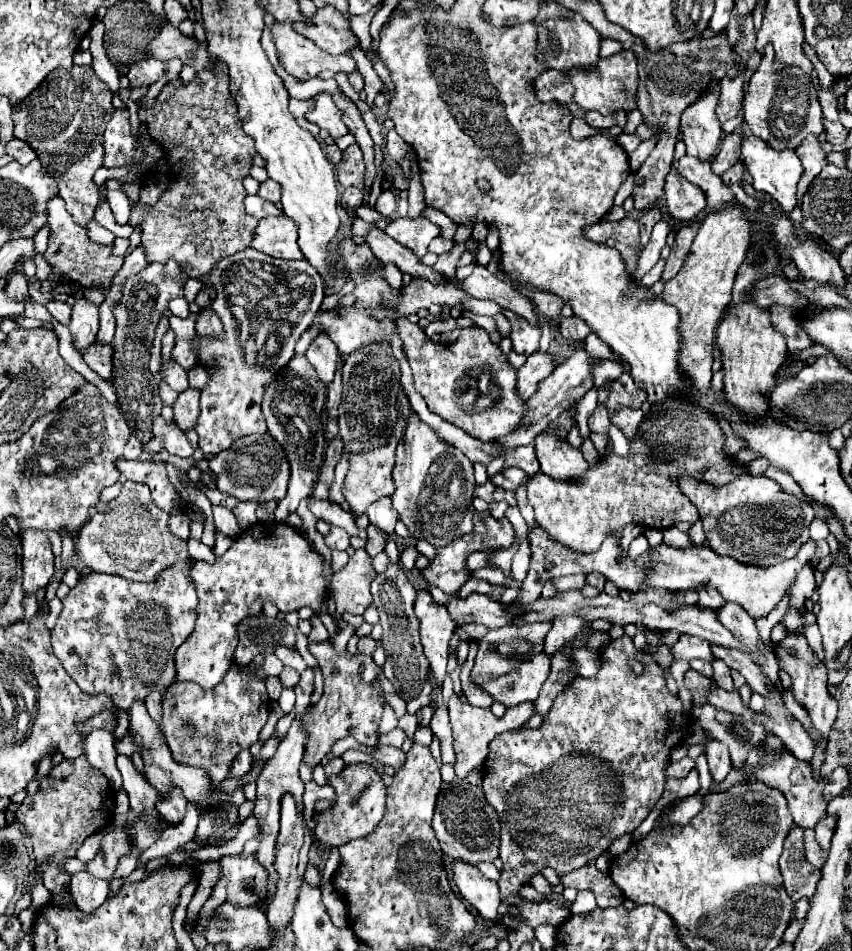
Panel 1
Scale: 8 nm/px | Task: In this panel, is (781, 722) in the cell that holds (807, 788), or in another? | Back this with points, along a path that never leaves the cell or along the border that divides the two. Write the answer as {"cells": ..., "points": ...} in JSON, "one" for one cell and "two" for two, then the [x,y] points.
{"cells":"two","points":[[773,735],[779,736],[782,739],[784,746],[792,753],[792,756],[795,756],[799,761],[801,761],[801,763],[806,763],[810,765]]}

